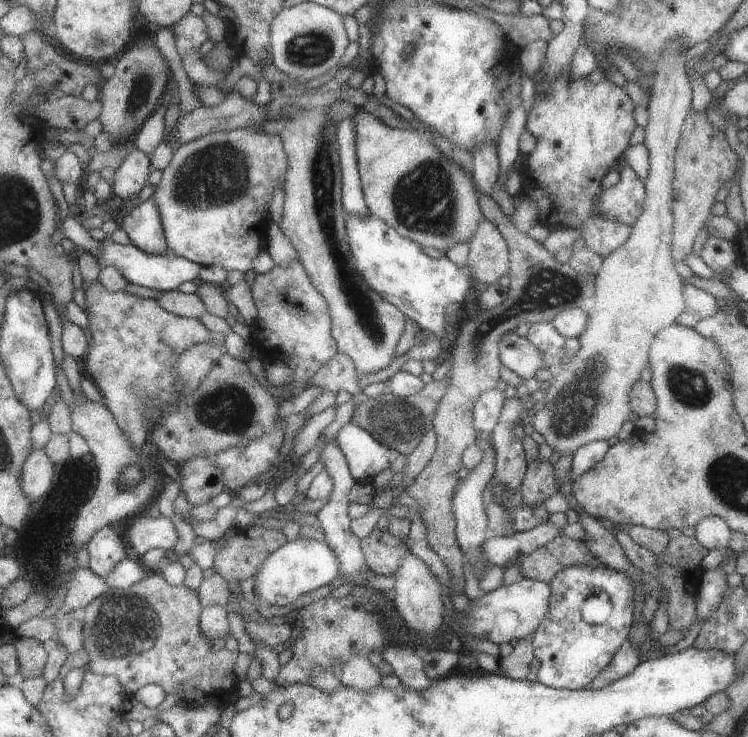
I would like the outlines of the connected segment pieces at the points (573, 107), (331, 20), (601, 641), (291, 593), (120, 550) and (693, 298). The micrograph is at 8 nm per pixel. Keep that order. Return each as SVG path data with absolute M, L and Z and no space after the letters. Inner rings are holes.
M566 66L556 80L552 80L546 88L540 92L540 84L536 84L534 93L534 104L528 112L525 128L536 140L536 148L528 153L526 166L520 170L524 177L524 184L520 193L525 193L528 200L532 200L538 208L538 222L550 228L556 226L568 226L577 230L579 236L584 238L586 247L594 250L601 257L606 257L610 252L614 252L618 246L622 246L630 232L630 224L622 224L616 220L602 218L596 214L596 204L598 196L602 192L602 178L609 173L618 158L624 154L638 123L634 118L634 102L628 93L612 83L608 78L601 80L598 84L588 82L588 78L574 78L570 72L570 66Z
M308 1L283 8L276 14L271 20L268 36L272 64L280 72L305 81L320 77L338 66L350 44L343 16L330 8Z
M570 566L558 572L549 582L550 600L548 610L542 622L536 627L532 636L532 646L534 646L534 657L540 661L540 668L537 672L537 681L542 684L558 689L586 689L586 686L596 678L614 658L614 654L624 641L628 638L630 627L634 616L634 583L624 572L608 568L588 568L588 566ZM594 592L606 592L611 598L611 615L604 624L588 624L582 620L580 608L582 603L592 596Z
M300 538L286 541L279 549L264 560L260 570L254 574L254 590L259 602L272 606L288 606L298 596L312 592L320 586L330 584L340 574L336 554L325 540Z
M115 524L104 526L88 542L89 558L86 566L101 579L104 578L122 558L127 556L124 547L118 526Z
M684 285L682 294L686 306L675 322L680 326L692 328L700 320L719 310L717 298L694 285Z

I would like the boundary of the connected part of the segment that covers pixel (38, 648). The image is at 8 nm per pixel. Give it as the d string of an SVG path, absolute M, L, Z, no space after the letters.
M19 637L15 642L15 649L18 657L18 672L25 678L34 678L43 674L48 653L42 645L43 641Z

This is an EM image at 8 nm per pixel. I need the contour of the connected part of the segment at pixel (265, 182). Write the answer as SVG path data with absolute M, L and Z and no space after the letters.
M248 129L230 130L230 132L210 132L204 136L200 136L186 144L182 144L180 148L173 151L170 164L162 170L162 177L160 182L154 186L154 202L158 204L158 212L160 212L160 220L162 220L162 228L164 228L164 238L167 242L167 248L176 256L187 258L200 266L222 266L226 270L241 270L246 273L252 268L254 258L266 250L268 226L266 223L266 216L264 210L268 208L268 204L272 206L274 203L274 192L278 188L285 186L286 170L288 170L288 158L284 152L284 144L279 134L270 135L264 131L253 132Z

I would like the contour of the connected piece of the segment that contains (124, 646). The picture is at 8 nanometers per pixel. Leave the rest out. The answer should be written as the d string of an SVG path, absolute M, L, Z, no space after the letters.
M160 572L142 578L130 588L111 587L80 611L83 617L82 642L84 650L88 652L85 668L90 672L118 678L130 696L147 684L158 684L166 692L167 703L163 707L168 709L175 706L218 706L225 709L230 704L233 692L238 690L239 679L234 674L234 663L240 652L212 648L212 642L200 632L199 616L202 609L197 592L186 588L184 584L168 584Z

